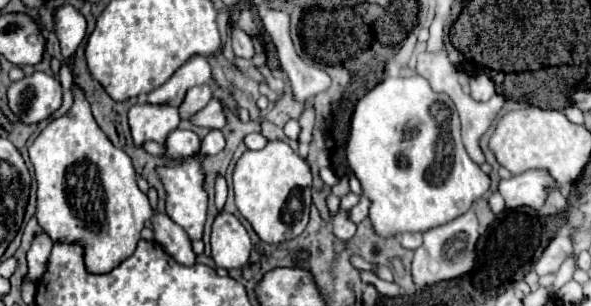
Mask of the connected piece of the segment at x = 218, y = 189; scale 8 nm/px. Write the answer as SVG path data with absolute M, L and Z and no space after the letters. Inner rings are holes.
M219 176L217 184L215 184L215 206L219 212L223 212L225 200L227 200L227 184L225 184L225 178Z

